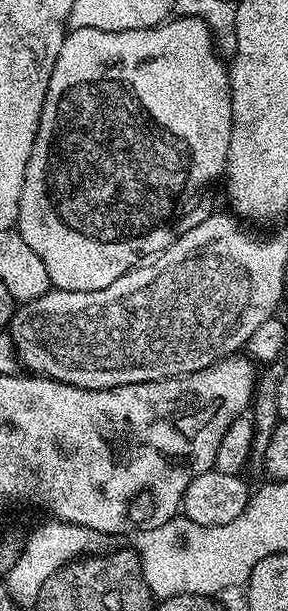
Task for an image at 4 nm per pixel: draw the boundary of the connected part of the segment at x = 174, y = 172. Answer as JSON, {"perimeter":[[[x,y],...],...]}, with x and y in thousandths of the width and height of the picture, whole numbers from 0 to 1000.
{"perimeter":[[[597,28],[510,49],[351,51],[340,46],[250,47],[198,85],[198,105],[184,105],[184,124],[170,124],[170,151],[156,151],[156,170],[142,177],[142,196],[128,223],[115,229],[115,249],[87,275],[87,301],[73,308],[73,334],[59,375],[66,383],[142,419],[170,444],[170,458],[194,475],[240,478],[337,478],[378,471],[406,452],[448,445],[500,426],[521,426],[573,406],[587,406],[656,373],[684,373],[698,360],[736,349],[729,298],[764,296],[788,270],[795,223],[802,221],[802,124],[785,100],[753,87],[743,62],[694,29]]]}

